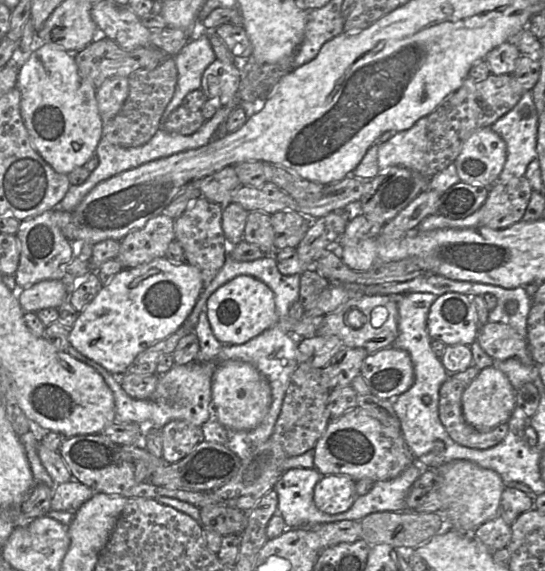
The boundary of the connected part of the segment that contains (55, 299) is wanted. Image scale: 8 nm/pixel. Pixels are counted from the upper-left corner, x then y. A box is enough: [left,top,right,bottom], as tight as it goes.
[18,280,69,312]

